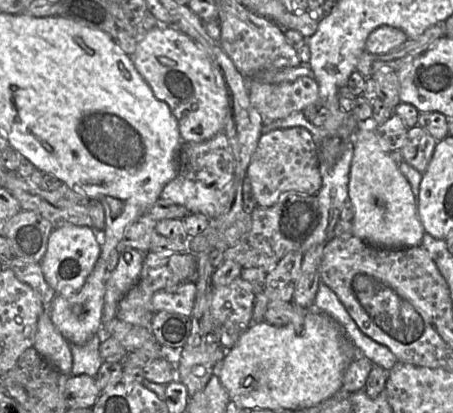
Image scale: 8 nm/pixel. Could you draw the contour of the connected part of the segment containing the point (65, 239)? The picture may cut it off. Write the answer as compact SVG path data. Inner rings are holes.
M66 224L51 232L47 251L41 261L46 281L57 292L75 293L84 285L93 271L101 253L97 232L88 226Z

